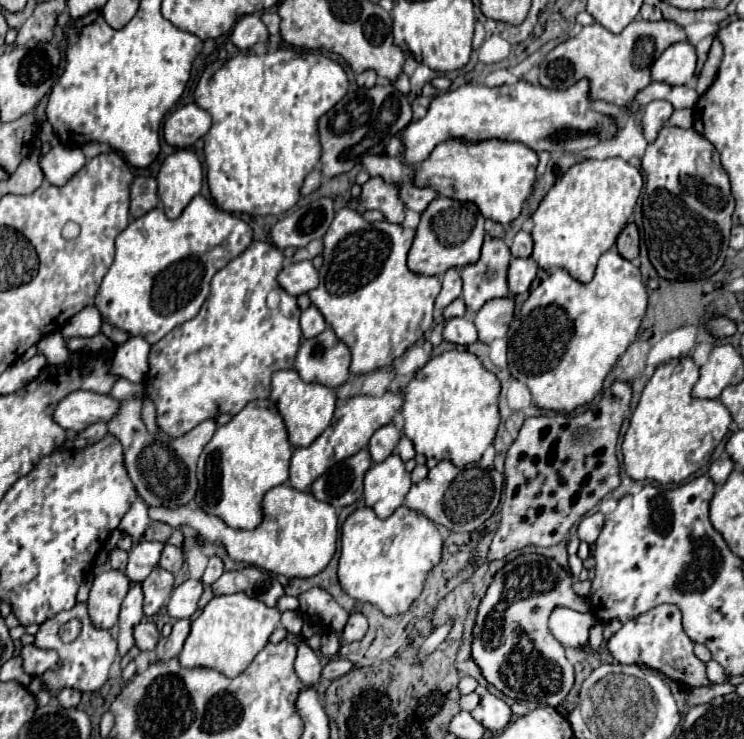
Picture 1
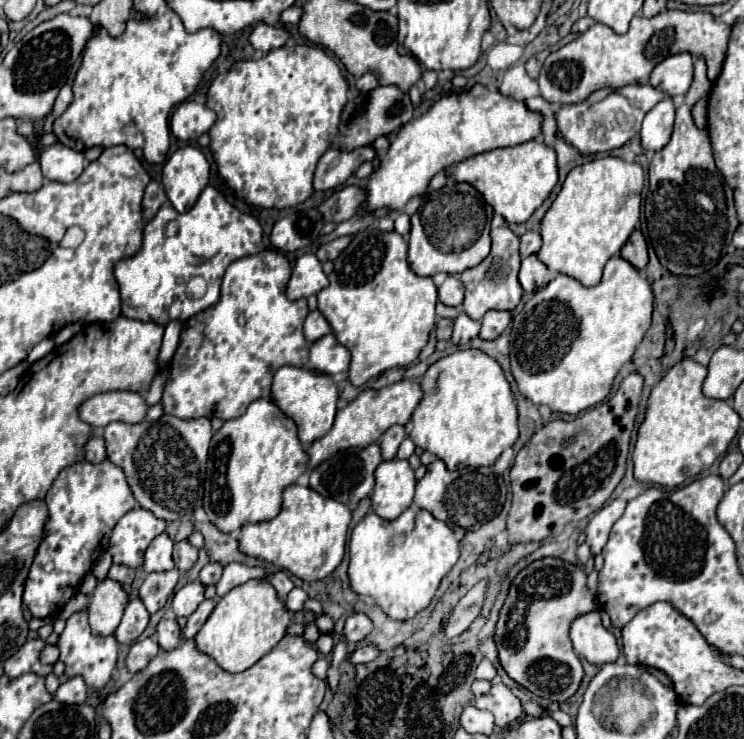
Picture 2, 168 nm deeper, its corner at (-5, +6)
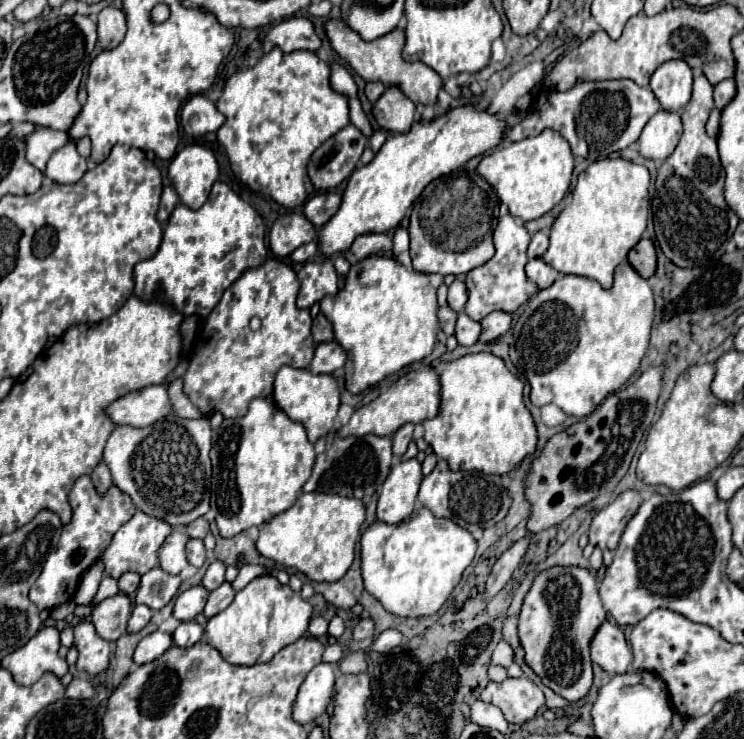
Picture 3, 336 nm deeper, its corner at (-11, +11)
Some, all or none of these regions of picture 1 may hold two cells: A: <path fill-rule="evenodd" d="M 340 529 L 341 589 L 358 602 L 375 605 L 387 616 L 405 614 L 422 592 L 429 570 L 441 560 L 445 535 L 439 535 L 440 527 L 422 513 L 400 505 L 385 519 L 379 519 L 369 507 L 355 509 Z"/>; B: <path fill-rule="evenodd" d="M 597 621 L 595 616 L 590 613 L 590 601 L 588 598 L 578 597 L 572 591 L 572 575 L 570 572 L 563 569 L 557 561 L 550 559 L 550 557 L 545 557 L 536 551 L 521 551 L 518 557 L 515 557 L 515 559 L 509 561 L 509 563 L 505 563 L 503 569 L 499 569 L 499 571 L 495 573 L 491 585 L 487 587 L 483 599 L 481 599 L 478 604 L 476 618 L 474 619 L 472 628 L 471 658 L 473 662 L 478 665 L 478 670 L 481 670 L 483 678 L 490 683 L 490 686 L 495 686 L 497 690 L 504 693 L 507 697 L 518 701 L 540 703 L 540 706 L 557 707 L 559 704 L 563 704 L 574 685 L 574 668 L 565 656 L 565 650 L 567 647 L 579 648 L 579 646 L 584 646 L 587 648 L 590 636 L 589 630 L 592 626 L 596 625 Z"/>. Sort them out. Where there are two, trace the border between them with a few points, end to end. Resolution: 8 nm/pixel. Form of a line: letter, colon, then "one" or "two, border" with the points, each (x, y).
A: one
B: two, border (589, 612), (560, 604), (557, 604), (549, 612), (547, 620), (548, 629), (565, 648)

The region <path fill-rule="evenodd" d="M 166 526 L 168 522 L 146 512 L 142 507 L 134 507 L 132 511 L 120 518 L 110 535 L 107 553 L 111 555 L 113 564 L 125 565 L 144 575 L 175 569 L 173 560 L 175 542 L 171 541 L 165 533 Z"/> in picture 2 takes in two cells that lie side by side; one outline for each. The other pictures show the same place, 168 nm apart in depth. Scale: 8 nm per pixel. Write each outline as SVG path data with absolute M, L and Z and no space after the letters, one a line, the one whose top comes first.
M134 507L120 518L110 535L107 553L111 555L113 564L142 572L146 549L155 537L165 532L166 526L168 522L142 507Z
M164 532L155 537L146 549L142 573L165 572L175 569L173 560L174 541Z

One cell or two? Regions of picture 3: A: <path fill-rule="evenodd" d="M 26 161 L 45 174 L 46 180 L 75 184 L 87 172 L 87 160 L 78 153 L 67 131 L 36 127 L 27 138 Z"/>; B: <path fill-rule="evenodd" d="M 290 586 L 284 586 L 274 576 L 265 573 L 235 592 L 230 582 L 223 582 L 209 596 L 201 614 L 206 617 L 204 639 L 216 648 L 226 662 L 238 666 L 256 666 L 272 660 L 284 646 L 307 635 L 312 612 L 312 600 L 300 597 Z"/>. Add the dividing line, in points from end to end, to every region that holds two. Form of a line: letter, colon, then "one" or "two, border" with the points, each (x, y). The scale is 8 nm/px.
A: two, border (69, 141), (64, 143), (50, 156), (43, 172)
B: two, border (235, 592), (233, 599), (224, 609), (207, 619)

